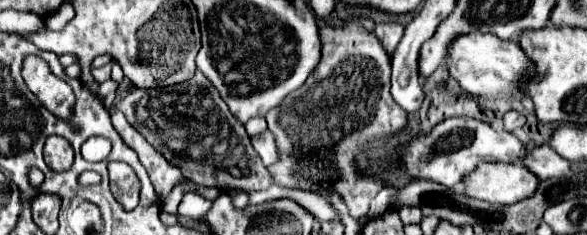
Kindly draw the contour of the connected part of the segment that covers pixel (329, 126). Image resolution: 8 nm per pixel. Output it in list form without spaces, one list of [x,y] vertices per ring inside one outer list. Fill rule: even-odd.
[[[347,25],[339,29],[329,29],[327,33],[323,27],[321,37],[323,37],[323,57],[317,69],[311,73],[311,77],[305,81],[301,89],[291,93],[291,97],[285,97],[279,107],[271,109],[265,115],[269,123],[269,131],[275,137],[277,155],[279,155],[279,161],[269,167],[269,173],[273,181],[281,187],[317,191],[321,195],[325,193],[341,195],[345,205],[349,207],[351,217],[359,219],[367,215],[371,199],[385,187],[385,183],[381,179],[363,179],[363,171],[359,171],[355,163],[355,155],[365,151],[371,143],[401,133],[407,127],[407,113],[393,101],[389,93],[391,57],[387,55],[375,33],[369,33],[359,25]],[[329,153],[339,153],[339,163],[327,159],[325,155]]]

